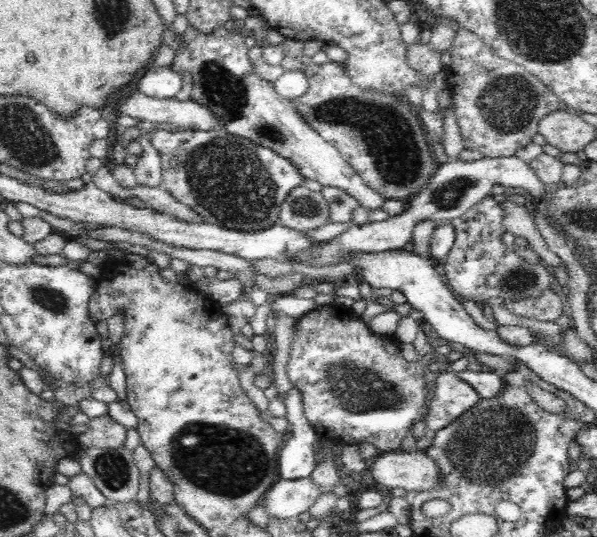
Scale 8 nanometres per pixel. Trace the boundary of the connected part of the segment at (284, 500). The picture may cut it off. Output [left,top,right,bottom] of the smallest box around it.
[260,477,323,520]

